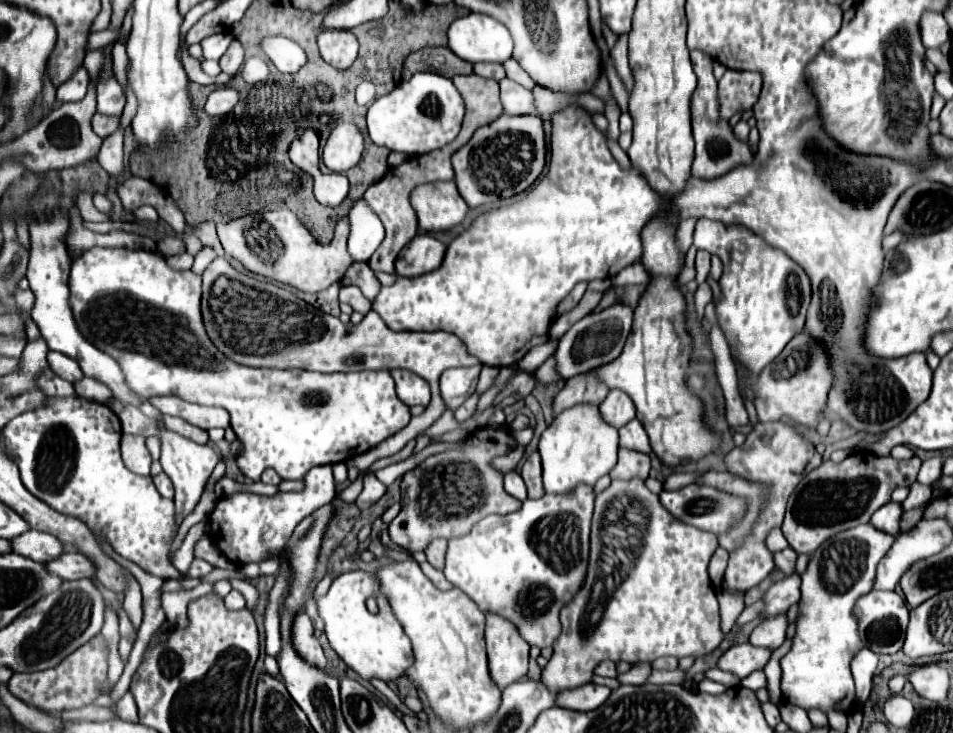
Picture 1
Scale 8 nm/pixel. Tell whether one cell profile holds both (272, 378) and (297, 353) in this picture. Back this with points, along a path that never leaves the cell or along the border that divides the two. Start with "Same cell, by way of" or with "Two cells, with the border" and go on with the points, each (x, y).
Two cells, with the border (208, 332), (214, 345), (226, 357), (250, 367), (296, 368), (323, 374), (360, 372), (365, 370), (375, 371)

